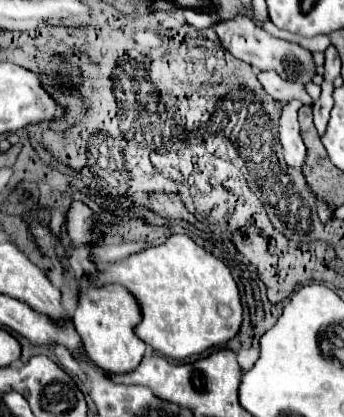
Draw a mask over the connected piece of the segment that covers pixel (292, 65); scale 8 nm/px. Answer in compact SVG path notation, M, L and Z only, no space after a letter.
M239 16L235 20L229 22L219 22L215 26L215 32L221 40L221 44L239 60L259 68L259 70L275 70L281 78L287 78L291 82L299 82L301 86L313 82L313 76L317 76L315 70L315 62L313 62L313 54L305 48L301 48L295 42L287 42L281 38L271 36L267 30L263 30L261 26L255 26L251 20Z

